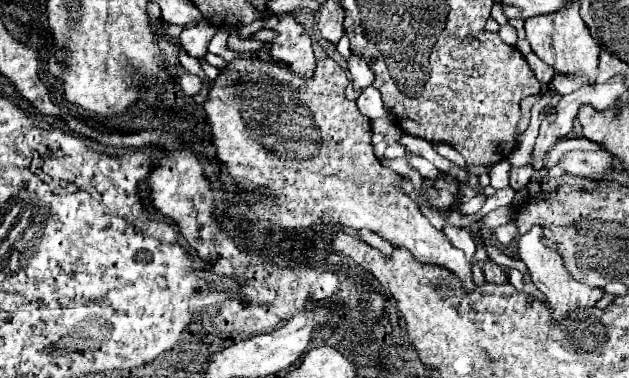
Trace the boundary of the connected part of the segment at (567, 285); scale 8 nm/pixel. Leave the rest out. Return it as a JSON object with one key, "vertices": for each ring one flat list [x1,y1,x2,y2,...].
{"vertices":[[534,226,524,236,520,236,520,240,518,240,518,254,520,254,520,260,528,266,532,282,546,296,546,302,554,310,552,318,556,322,566,318,566,314,576,310,576,308,596,306,596,302,604,296,602,288,592,288,588,284,582,284,576,278,572,278,572,274,566,270,566,264,564,264,560,252,558,252,558,248,546,246,546,242,544,242,544,228,540,228,540,226]]}

